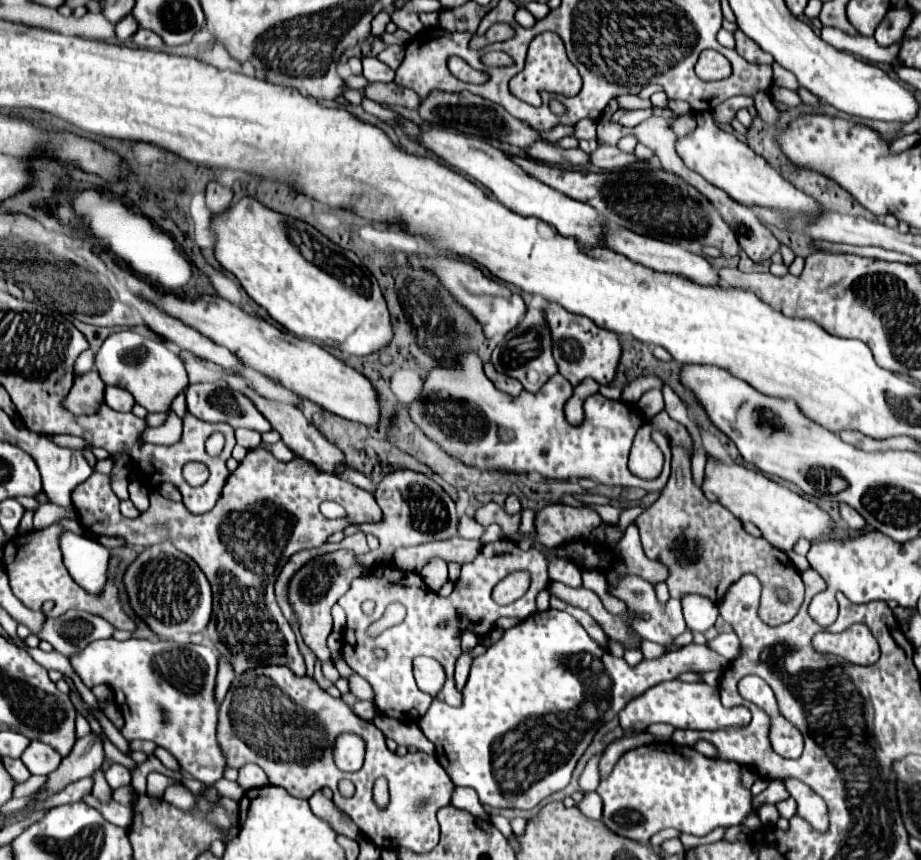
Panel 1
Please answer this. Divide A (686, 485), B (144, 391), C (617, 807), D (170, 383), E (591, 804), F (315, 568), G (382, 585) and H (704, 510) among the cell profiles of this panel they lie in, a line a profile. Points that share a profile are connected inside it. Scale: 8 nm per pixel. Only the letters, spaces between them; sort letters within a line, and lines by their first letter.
A H
B D
C
E
F
G

